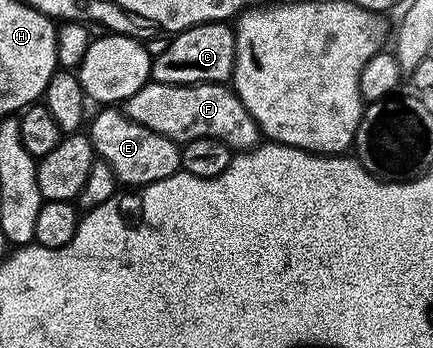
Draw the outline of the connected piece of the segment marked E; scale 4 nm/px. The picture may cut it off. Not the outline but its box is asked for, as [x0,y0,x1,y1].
[86,105,181,189]

